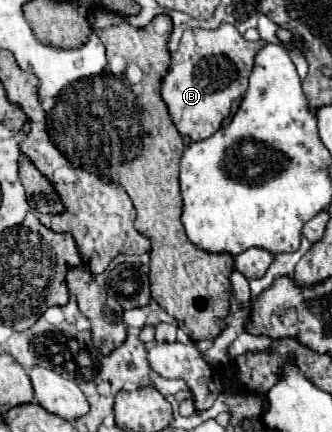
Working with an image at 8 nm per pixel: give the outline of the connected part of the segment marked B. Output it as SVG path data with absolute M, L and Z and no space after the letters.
M222 22L214 30L202 30L202 28L188 28L180 40L180 46L176 54L172 54L172 66L168 74L162 80L162 98L170 110L170 118L176 124L178 132L182 136L190 136L192 142L210 138L220 124L230 116L232 104L244 96L248 88L248 76L252 72L254 56L262 48L262 40L248 42L242 38L242 34L236 30L234 24Z

